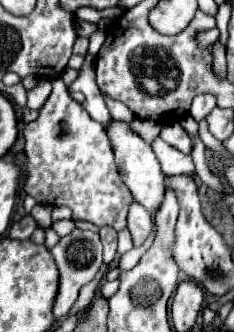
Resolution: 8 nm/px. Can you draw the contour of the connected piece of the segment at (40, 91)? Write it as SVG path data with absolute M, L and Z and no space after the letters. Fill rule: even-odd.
M39 79L37 87L27 93L27 107L29 109L41 109L49 95L51 95L51 81L49 79Z

